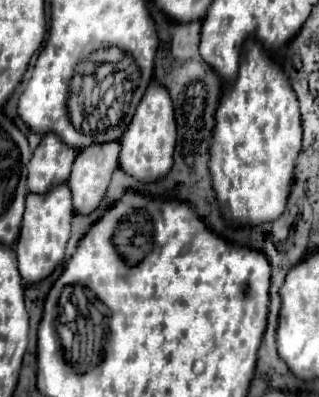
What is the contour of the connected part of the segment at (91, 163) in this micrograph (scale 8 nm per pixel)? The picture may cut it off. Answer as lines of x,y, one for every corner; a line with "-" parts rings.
104,142
90,144
76,156
68,186
72,190
74,210
78,214
90,214
100,204
112,172
118,168
118,154
118,142

